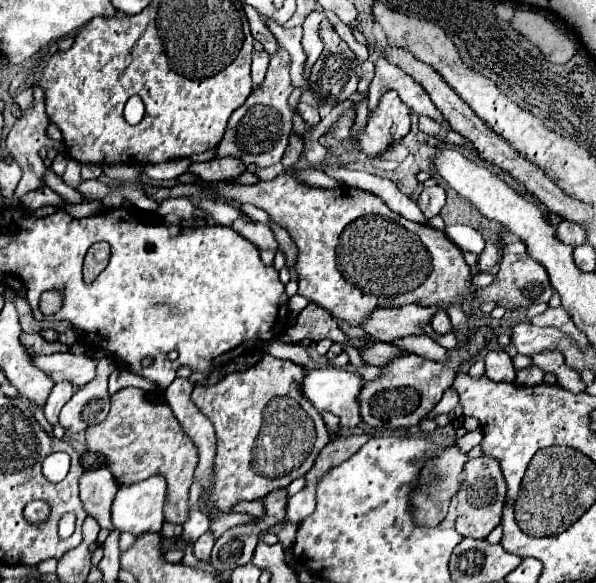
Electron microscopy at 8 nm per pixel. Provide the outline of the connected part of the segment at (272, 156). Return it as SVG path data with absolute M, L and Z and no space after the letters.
M278 47L278 53L270 55L268 73L260 89L254 89L246 103L232 113L226 133L218 145L218 157L232 155L242 159L246 165L254 163L262 169L280 163L282 153L288 147L288 137L292 133L294 111L288 107L288 97L292 89L294 87L290 83L290 55L282 47Z

